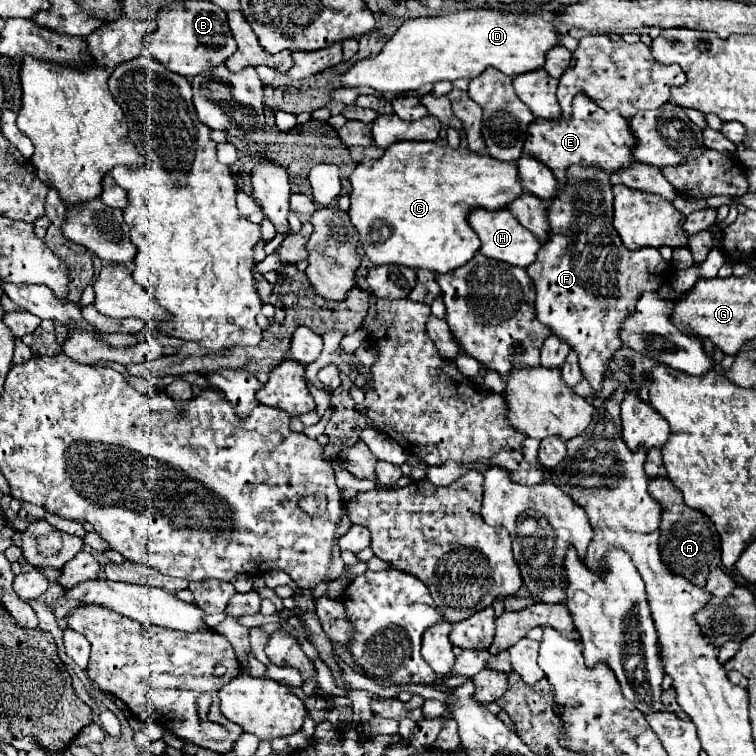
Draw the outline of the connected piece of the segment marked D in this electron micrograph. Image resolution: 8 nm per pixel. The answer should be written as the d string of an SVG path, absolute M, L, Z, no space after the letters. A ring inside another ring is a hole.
M474 9L442 17L420 17L404 21L378 57L358 61L338 79L344 87L366 85L382 93L408 93L444 79L474 79L488 67L516 77L542 69L546 53L556 45L558 27L544 21L542 15L502 15L494 9Z

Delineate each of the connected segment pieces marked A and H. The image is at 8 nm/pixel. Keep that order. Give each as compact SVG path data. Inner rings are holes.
M664 477L652 479L648 489L652 499L656 499L662 505L662 525L660 525L662 561L672 573L686 577L698 587L704 587L708 573L720 567L720 537L714 523L700 511L684 505L680 491L672 485L670 479L664 479Z
M474 209L470 213L470 227L476 231L476 235L480 237L482 241L482 247L480 247L480 253L490 257L490 259L498 259L498 261L506 261L510 265L516 265L516 267L530 267L530 263L534 263L536 259L536 253L538 253L538 239L526 229L522 227L514 217L512 213L506 209L502 211L486 211L486 209Z

